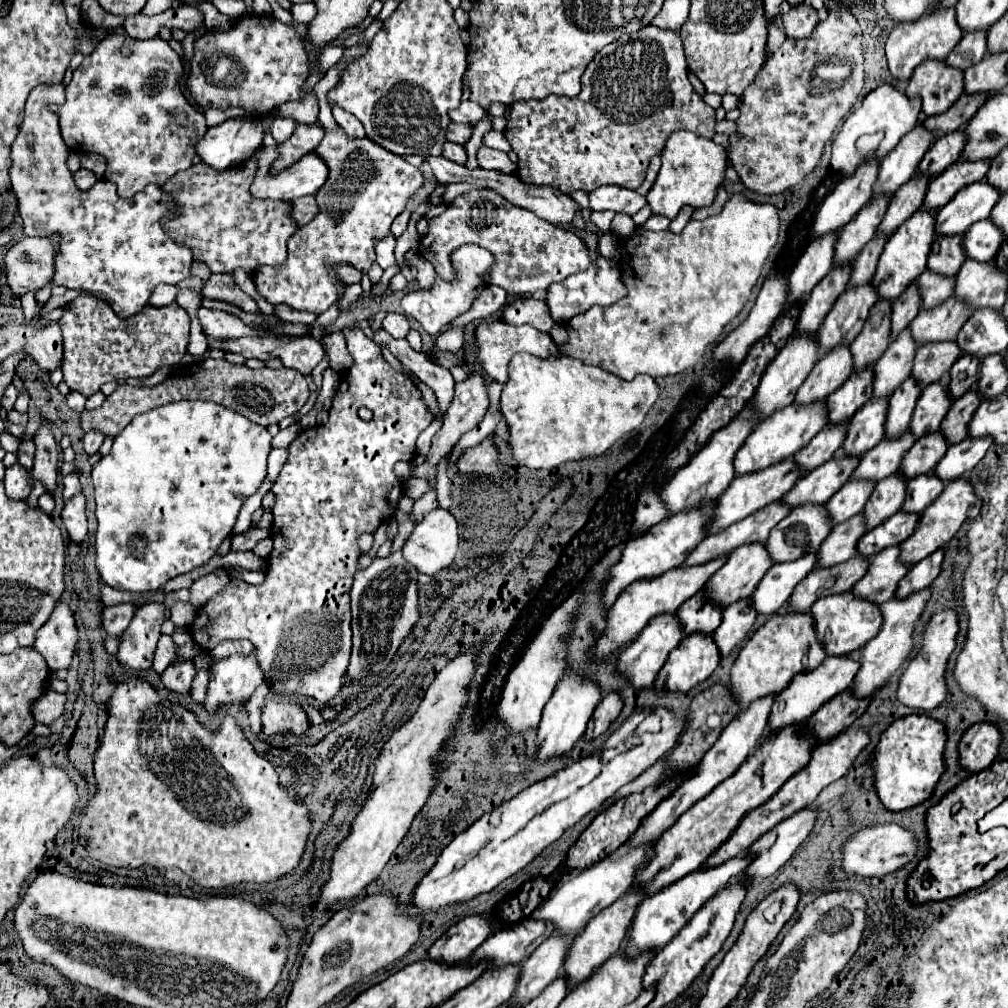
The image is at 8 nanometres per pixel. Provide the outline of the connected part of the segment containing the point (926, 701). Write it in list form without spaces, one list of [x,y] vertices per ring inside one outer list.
[[[945,610],[945,612],[937,612],[937,614],[931,616],[931,620],[925,624],[921,650],[901,676],[901,682],[899,682],[899,688],[897,688],[897,700],[901,704],[905,704],[909,708],[915,708],[915,710],[929,712],[945,700],[947,684],[945,684],[943,676],[945,676],[947,660],[949,660],[949,656],[955,648],[957,632],[959,632],[959,624],[957,624],[957,614],[955,612]]]

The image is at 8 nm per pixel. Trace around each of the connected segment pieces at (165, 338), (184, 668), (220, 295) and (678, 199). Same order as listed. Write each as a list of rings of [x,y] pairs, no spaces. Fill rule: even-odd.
[[[79,296],[69,302],[71,310],[59,320],[63,330],[63,350],[67,354],[63,364],[63,380],[71,390],[81,392],[83,396],[93,396],[99,388],[113,380],[127,380],[127,378],[147,378],[155,374],[163,366],[175,366],[185,356],[189,344],[189,314],[179,304],[169,304],[165,308],[143,308],[141,312],[119,318],[109,304],[105,304],[97,296]]]
[[[175,660],[161,674],[161,682],[175,692],[189,692],[193,676],[195,676],[193,660]]]
[[[231,274],[225,276],[211,276],[207,282],[203,282],[201,294],[205,298],[215,298],[215,300],[225,300],[231,304],[237,304],[239,308],[243,308],[245,312],[259,312],[255,300],[251,296],[247,296],[233,280]]]
[[[679,130],[673,132],[661,152],[661,170],[659,176],[647,196],[647,202],[655,214],[663,214],[669,220],[677,216],[683,206],[709,206],[715,198],[715,190],[721,186],[725,178],[727,166],[727,152],[723,146],[715,144],[713,140],[705,140],[697,134]]]

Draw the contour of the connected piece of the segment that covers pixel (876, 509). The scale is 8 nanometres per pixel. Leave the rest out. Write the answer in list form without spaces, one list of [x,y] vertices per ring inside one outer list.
[[[897,474],[889,476],[889,480],[881,480],[881,484],[875,484],[875,490],[861,512],[865,518],[865,528],[873,530],[889,516],[897,514],[901,510],[903,498],[905,498],[905,480],[899,478]]]

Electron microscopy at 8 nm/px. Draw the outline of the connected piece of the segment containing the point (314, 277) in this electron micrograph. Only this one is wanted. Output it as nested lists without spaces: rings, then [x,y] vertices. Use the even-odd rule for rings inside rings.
[[[337,130],[335,134],[327,132],[321,144],[315,148],[315,152],[329,164],[329,180],[315,194],[319,214],[315,216],[315,220],[301,226],[289,238],[287,260],[277,268],[257,268],[257,272],[253,274],[253,282],[257,292],[267,302],[271,304],[283,302],[293,310],[313,312],[319,316],[337,300],[337,288],[343,286],[343,282],[337,278],[333,270],[335,262],[351,262],[357,270],[367,272],[369,266],[375,262],[373,240],[389,234],[391,222],[405,210],[405,200],[417,192],[417,188],[423,184],[423,176],[419,168],[411,166],[401,156],[395,156],[377,144],[371,144],[371,140],[361,140],[361,144],[357,144],[357,140],[349,140],[341,130]]]

